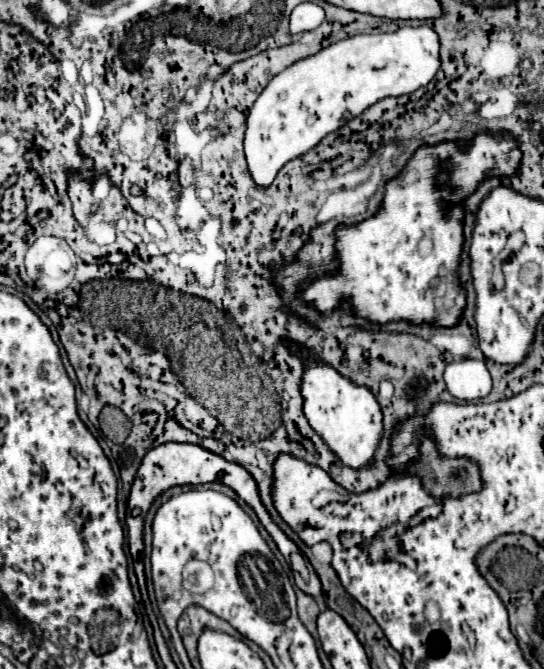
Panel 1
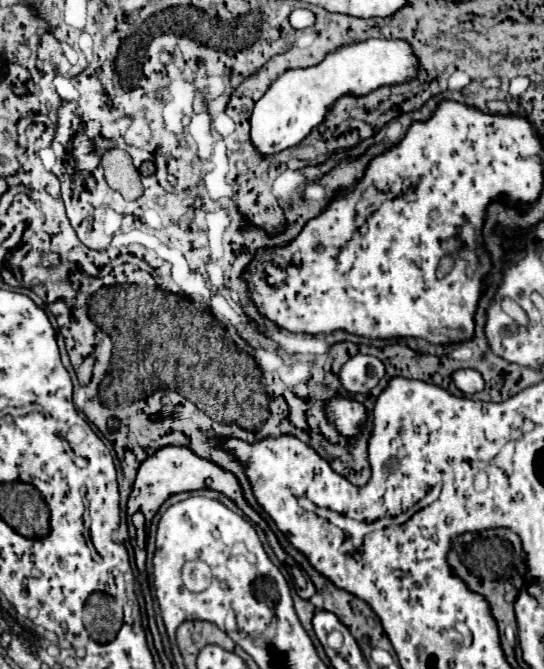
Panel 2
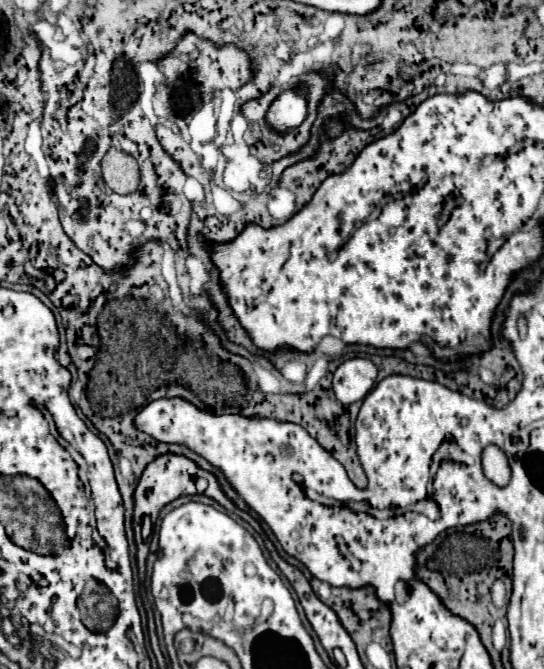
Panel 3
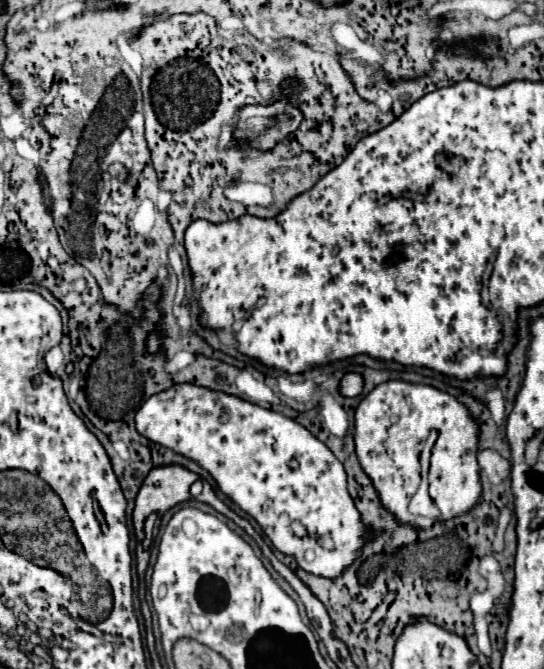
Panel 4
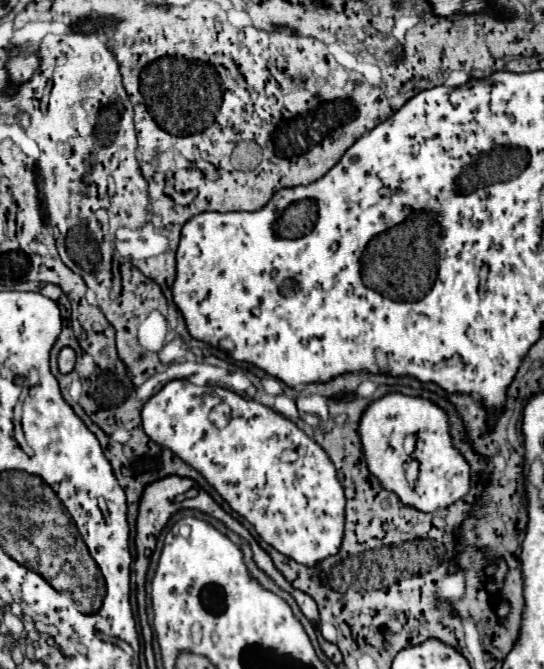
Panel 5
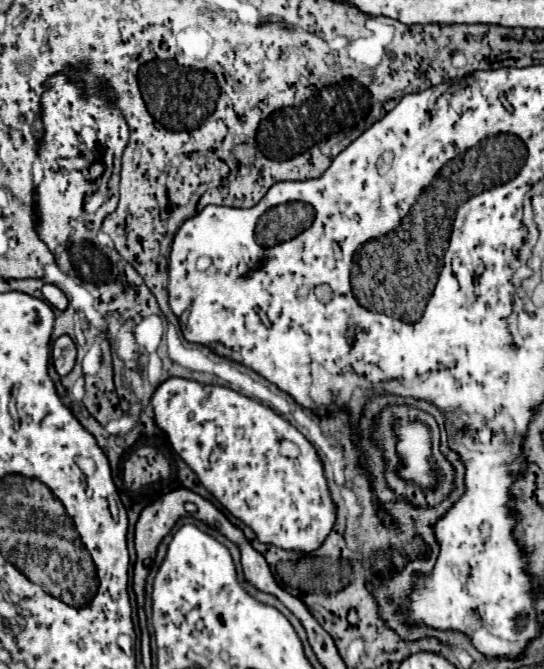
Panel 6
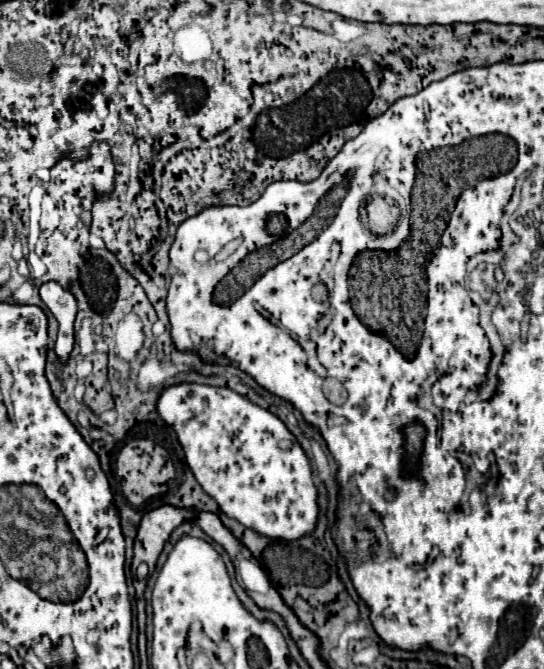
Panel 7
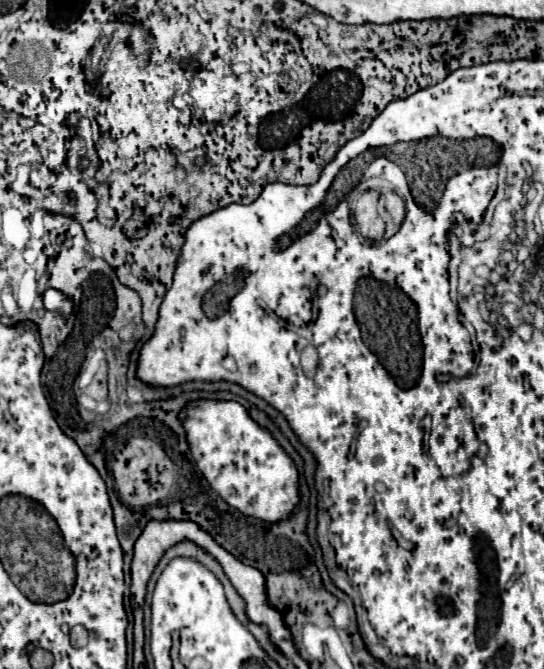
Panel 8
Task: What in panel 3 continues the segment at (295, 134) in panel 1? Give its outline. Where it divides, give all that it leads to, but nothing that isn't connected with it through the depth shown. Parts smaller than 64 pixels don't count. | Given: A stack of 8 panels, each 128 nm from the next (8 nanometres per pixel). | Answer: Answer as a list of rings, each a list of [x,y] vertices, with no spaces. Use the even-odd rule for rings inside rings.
[[[284,90],[268,110],[268,124],[278,132],[294,130],[306,118],[306,100],[296,90]]]

